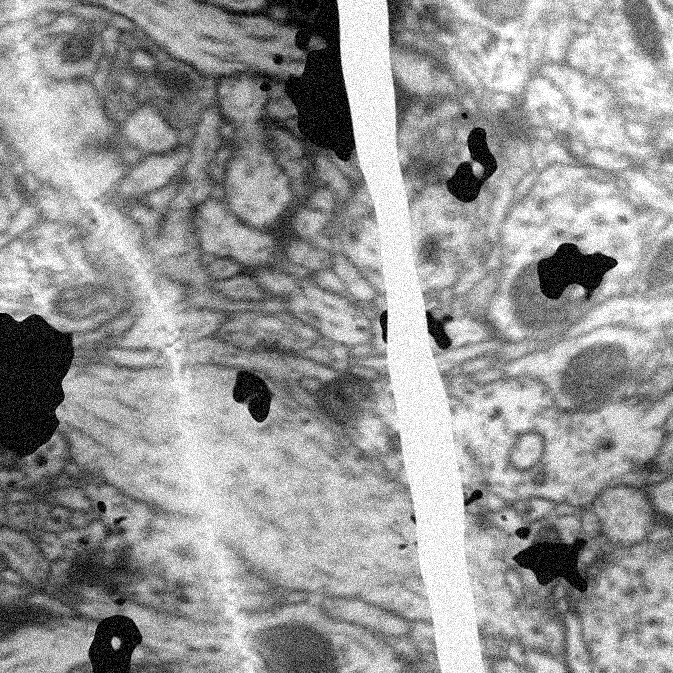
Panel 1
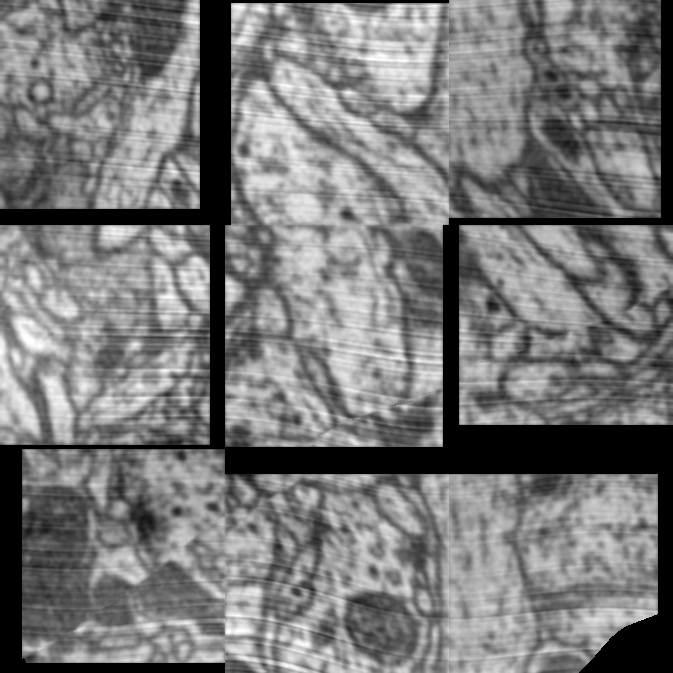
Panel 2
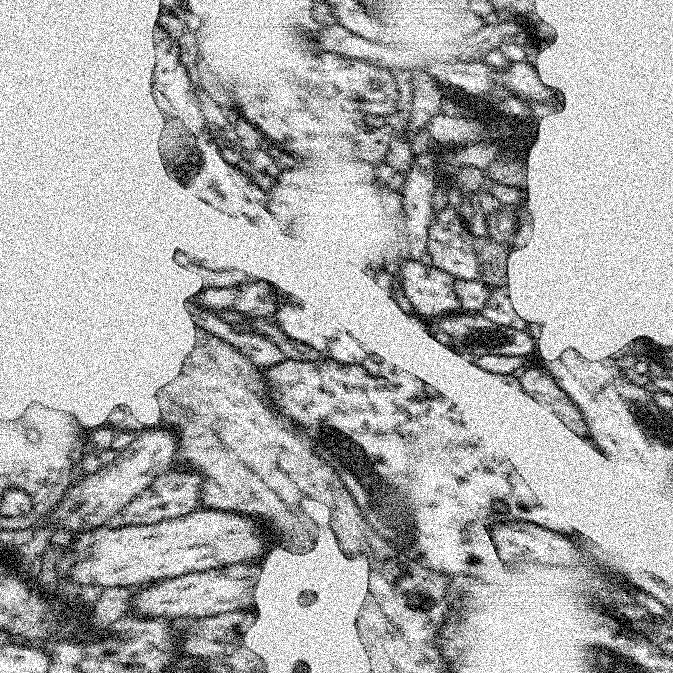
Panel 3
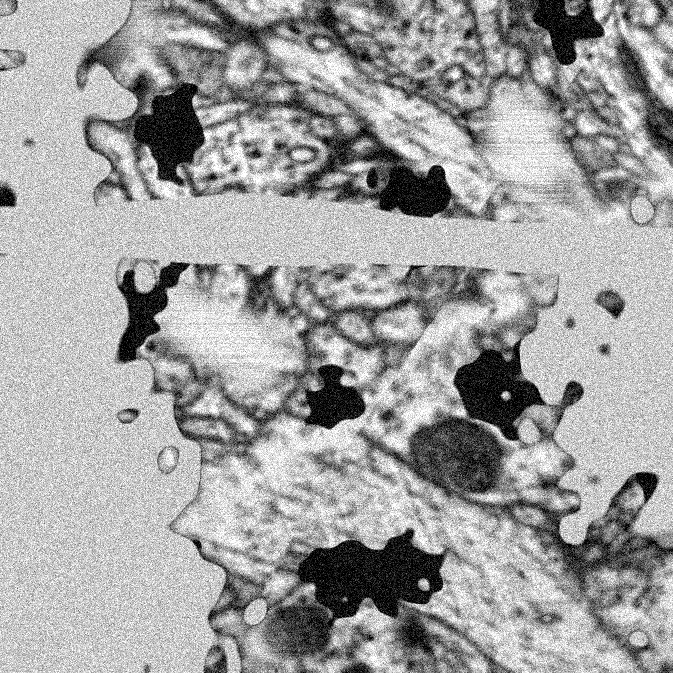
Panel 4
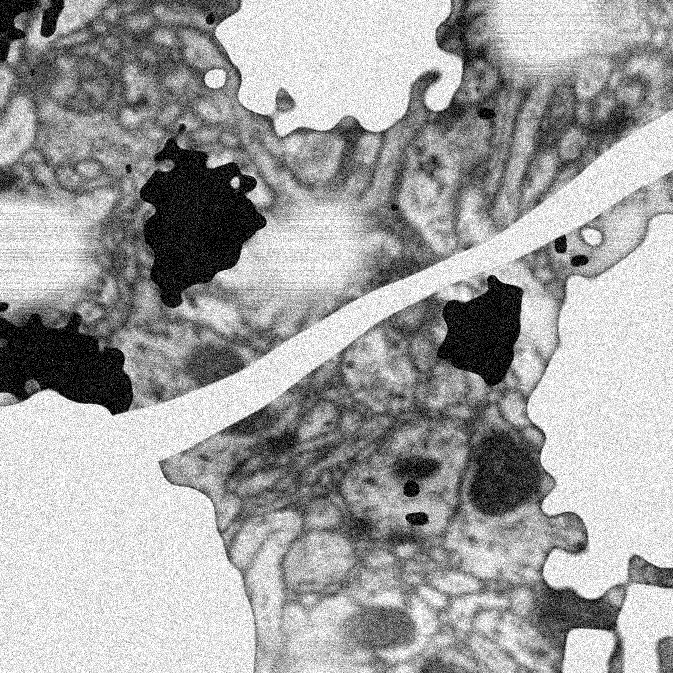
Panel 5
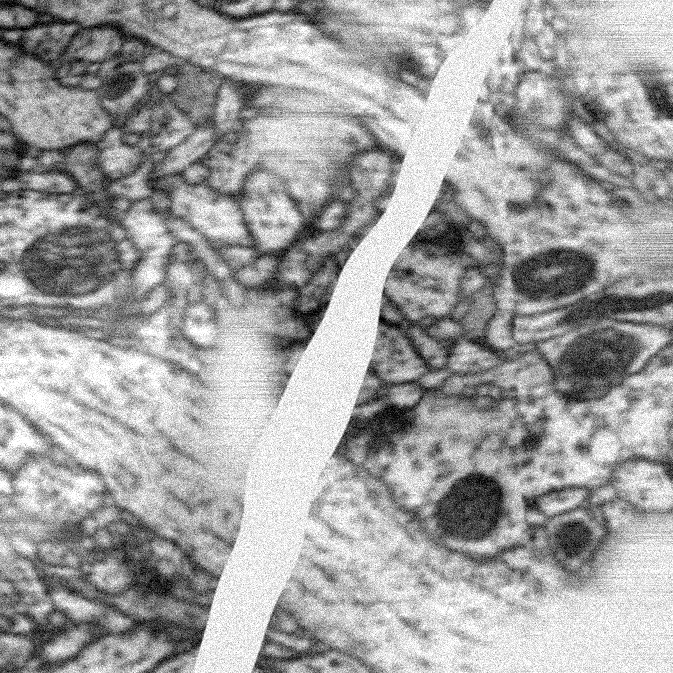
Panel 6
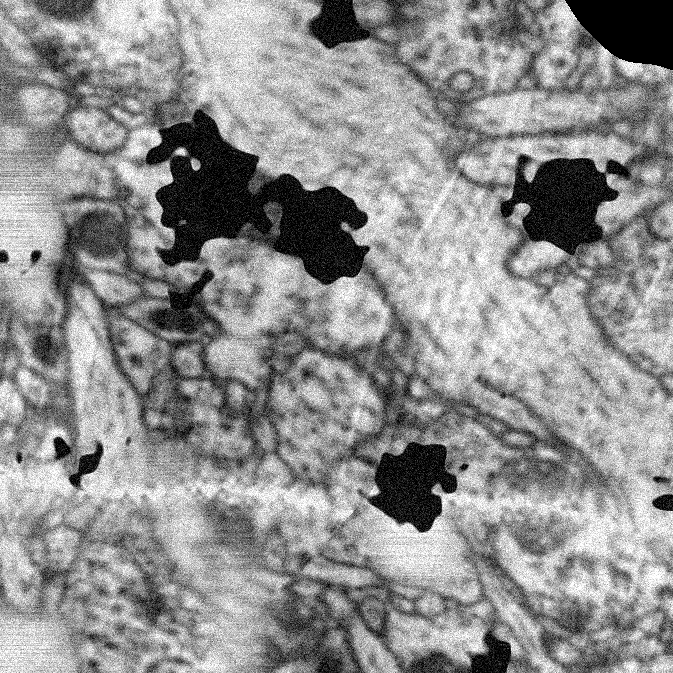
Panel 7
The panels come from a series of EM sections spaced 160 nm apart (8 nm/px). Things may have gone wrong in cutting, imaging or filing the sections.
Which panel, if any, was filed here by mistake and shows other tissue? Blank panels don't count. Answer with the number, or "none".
5

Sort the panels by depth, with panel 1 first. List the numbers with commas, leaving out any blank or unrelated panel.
1, 6, 4, 7, 3, 2

